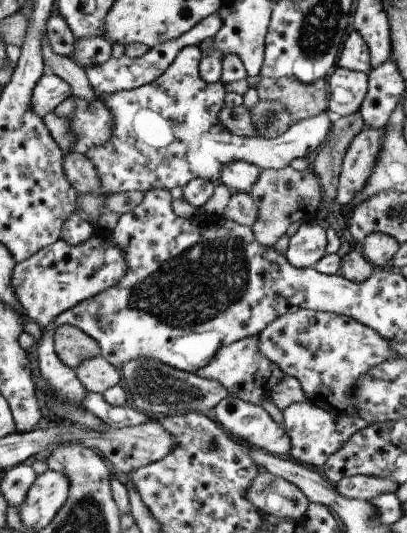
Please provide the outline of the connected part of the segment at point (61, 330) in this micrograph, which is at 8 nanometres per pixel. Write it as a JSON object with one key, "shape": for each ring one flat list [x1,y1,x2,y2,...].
{"shape":[[59,325,54,328,53,348,59,361,73,370,83,361,100,356,99,345,91,337,84,335,83,331,71,325]]}

